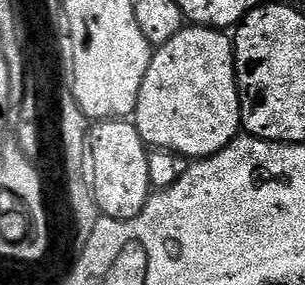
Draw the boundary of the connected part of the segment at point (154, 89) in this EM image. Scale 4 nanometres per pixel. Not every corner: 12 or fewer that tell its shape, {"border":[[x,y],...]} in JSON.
{"border":[[184,27],[152,52],[134,123],[212,157],[241,133],[232,38]]}

